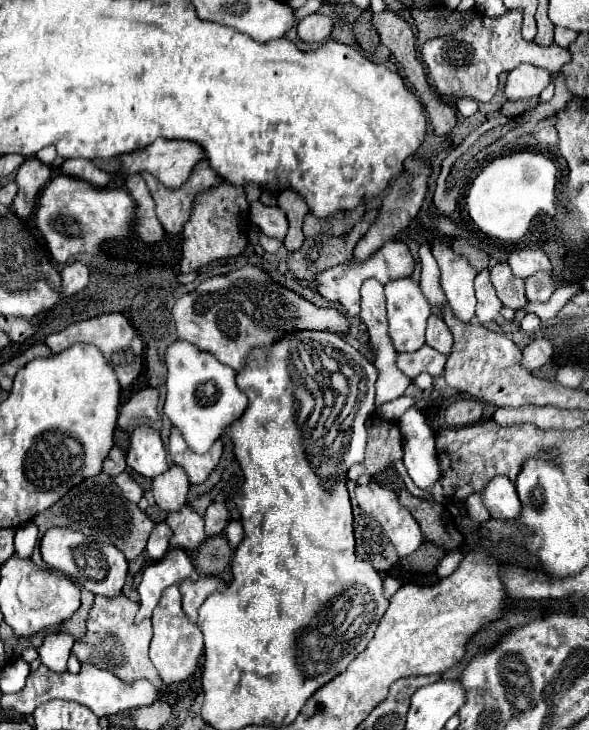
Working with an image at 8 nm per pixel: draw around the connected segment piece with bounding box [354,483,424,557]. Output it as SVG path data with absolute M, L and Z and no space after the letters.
M366 483L356 487L354 495L358 507L384 529L400 557L414 553L418 545L424 541L422 533L414 533L414 529L410 529L412 515L406 509L402 509L394 491L378 483Z

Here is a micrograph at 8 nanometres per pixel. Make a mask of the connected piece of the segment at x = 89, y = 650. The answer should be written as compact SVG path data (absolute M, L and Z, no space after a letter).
M116 595L110 599L96 597L86 621L88 631L80 641L74 643L72 653L78 657L80 663L92 663L100 669L106 669L128 685L140 679L148 679L156 687L158 697L160 697L164 683L148 657L148 645L152 639L152 623L150 619L144 619L140 625L134 625L136 613L138 613L138 605L124 595Z

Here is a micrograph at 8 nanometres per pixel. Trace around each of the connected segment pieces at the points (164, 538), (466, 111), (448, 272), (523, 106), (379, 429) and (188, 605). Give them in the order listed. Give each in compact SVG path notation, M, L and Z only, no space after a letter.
M158 523L154 527L154 531L152 531L150 539L148 539L148 545L146 545L146 553L150 555L150 559L158 561L158 559L164 557L164 553L170 547L170 543L168 543L170 537L172 537L172 533L170 533L170 529L168 529L166 523Z
M460 99L456 103L456 107L458 107L458 113L464 115L464 117L472 117L472 115L478 113L478 103L472 101L472 99Z
M434 245L432 253L438 261L442 273L442 287L456 319L466 323L472 321L476 307L476 297L474 297L476 271L468 265L464 257L456 255L446 245Z
M530 99L530 101L506 101L504 107L502 107L502 115L506 115L506 117L516 117L516 115L522 115L522 113L534 109L538 103L540 103L540 99Z
M372 419L368 421L367 432L366 459L360 463L362 473L376 475L388 469L394 459L402 459L402 435L396 423Z
M202 577L198 581L184 581L180 585L180 593L182 593L182 609L188 615L188 619L192 623L196 623L198 609L206 601L206 597L212 595L214 591L222 591L222 589L224 589L224 585L216 577Z

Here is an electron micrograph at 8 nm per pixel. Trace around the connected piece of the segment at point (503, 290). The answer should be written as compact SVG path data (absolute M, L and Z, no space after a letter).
M498 263L490 269L490 283L494 285L504 307L518 311L526 305L528 299L524 295L524 281L518 281L518 277L510 273L510 267L506 263Z

